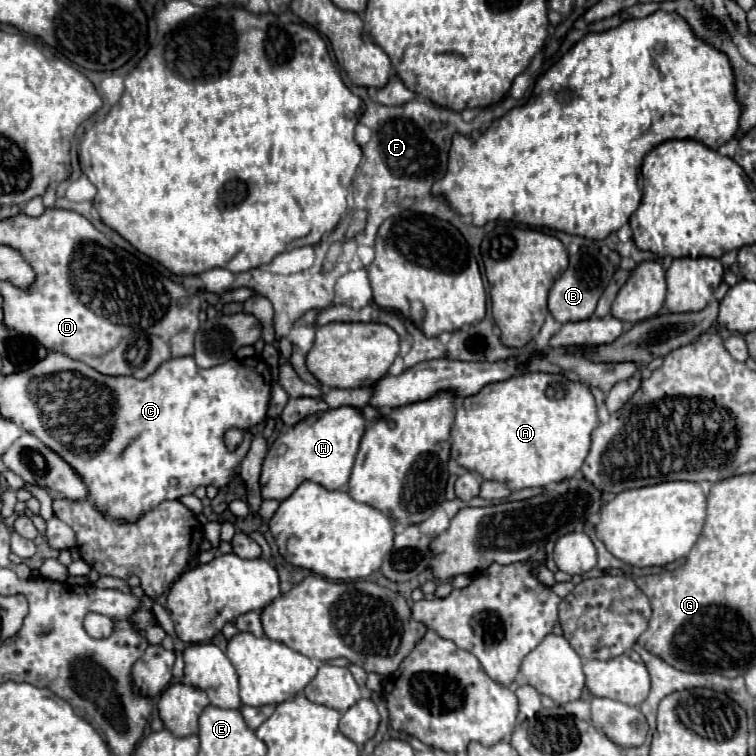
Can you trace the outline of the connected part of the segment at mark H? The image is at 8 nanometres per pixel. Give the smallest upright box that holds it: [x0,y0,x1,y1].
[259,407,365,501]

